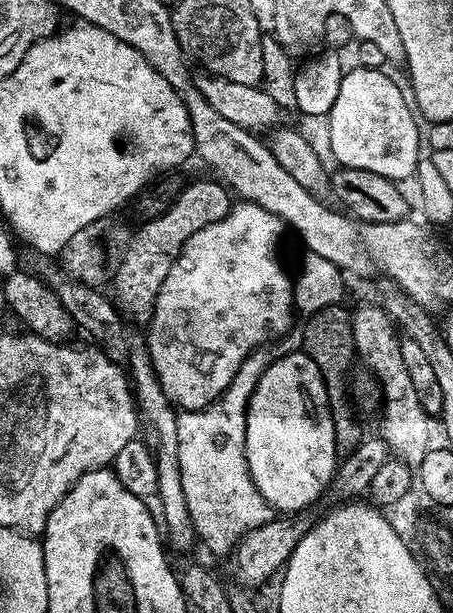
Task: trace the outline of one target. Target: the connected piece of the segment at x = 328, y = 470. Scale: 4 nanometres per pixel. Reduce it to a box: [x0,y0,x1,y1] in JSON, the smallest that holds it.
[245,351,337,515]

